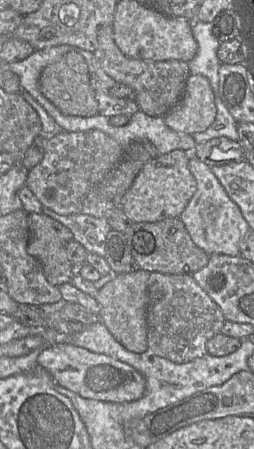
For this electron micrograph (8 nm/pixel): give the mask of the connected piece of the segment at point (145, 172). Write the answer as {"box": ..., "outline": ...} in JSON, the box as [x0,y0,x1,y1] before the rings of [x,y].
{"box":[121,150,197,222],"outline":[[[173,150],[148,161],[122,198],[121,208],[133,222],[157,222],[179,217],[197,190],[197,183],[189,170],[191,153]]]}

